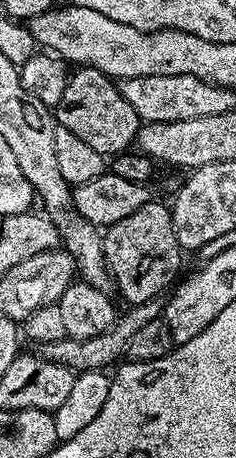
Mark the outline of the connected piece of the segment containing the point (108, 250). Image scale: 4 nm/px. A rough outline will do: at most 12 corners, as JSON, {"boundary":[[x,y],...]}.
{"boundary":[[152,199],[105,230],[127,306],[175,284],[184,250],[169,204]]}

